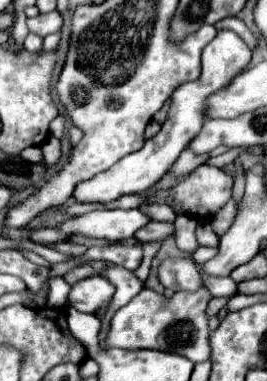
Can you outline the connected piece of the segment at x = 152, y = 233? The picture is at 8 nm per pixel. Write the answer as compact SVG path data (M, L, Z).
M151 222L145 228L141 228L135 238L141 242L153 242L153 240L165 240L169 236L175 234L175 226L173 224L161 224L161 222Z

